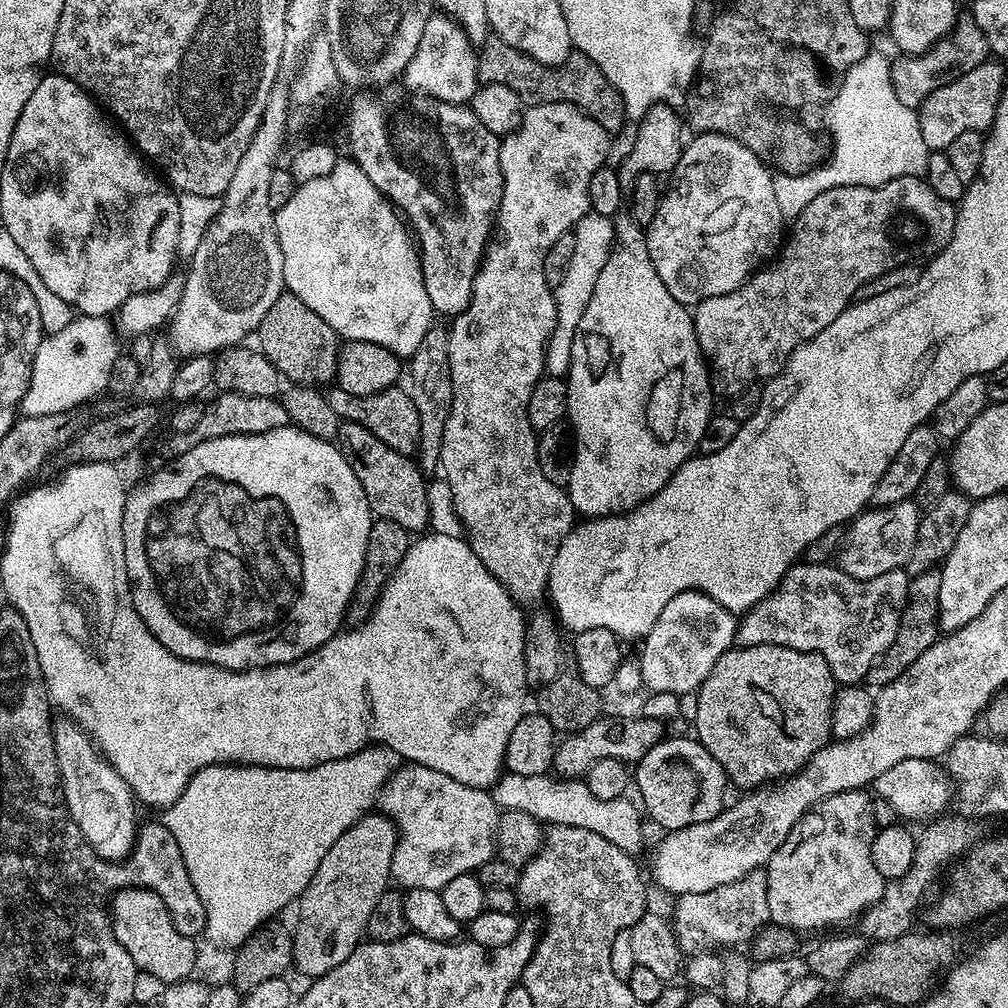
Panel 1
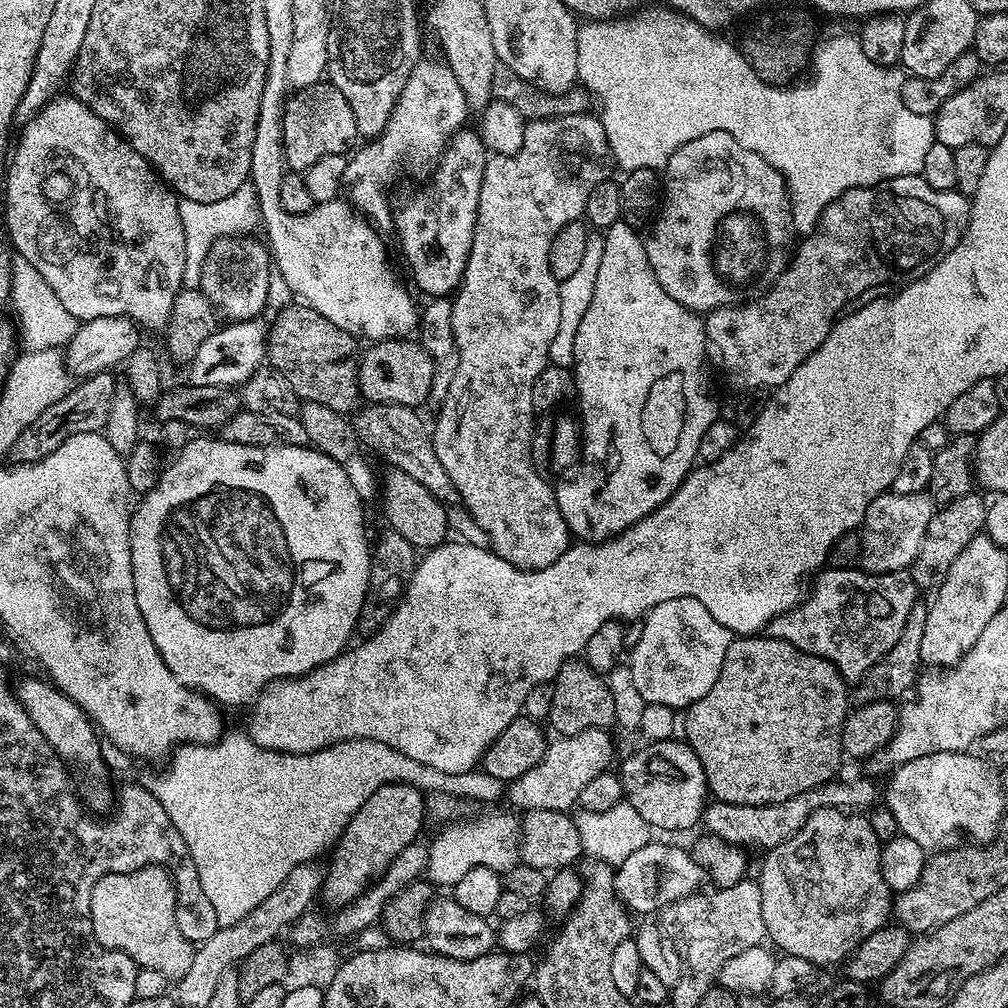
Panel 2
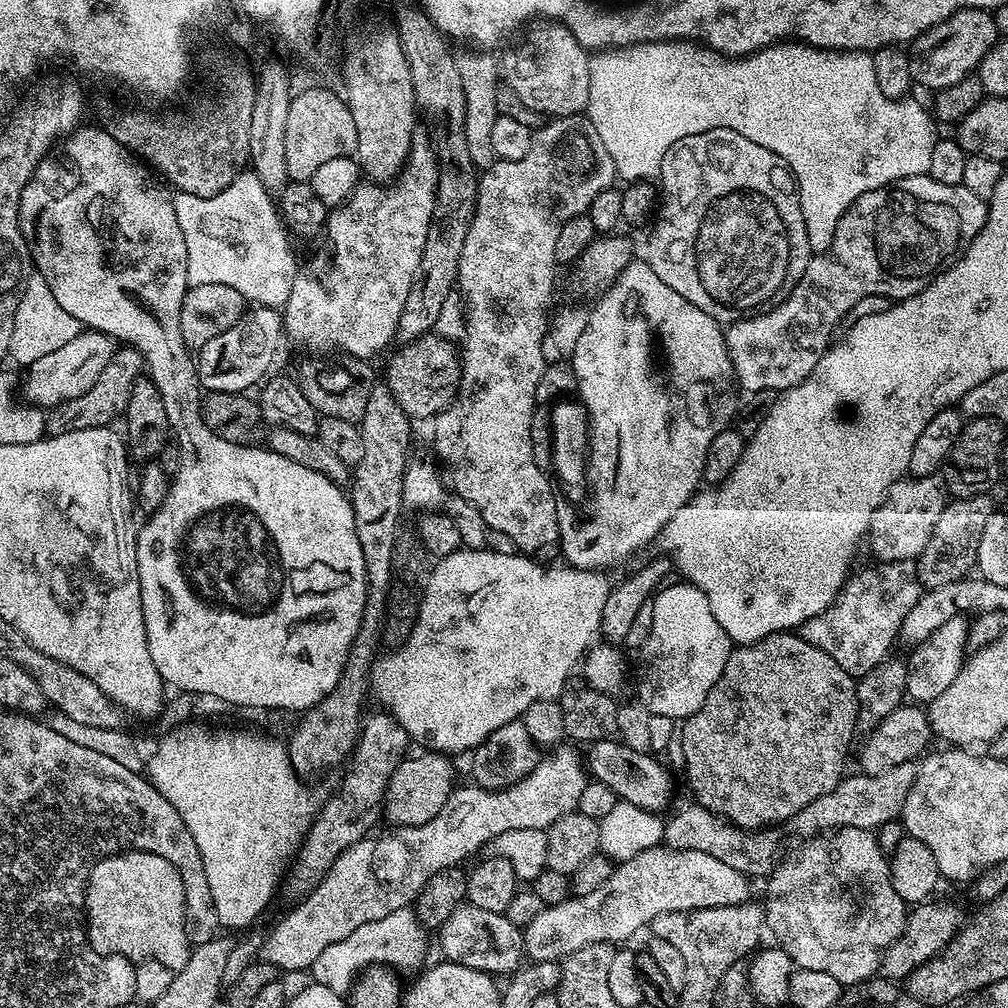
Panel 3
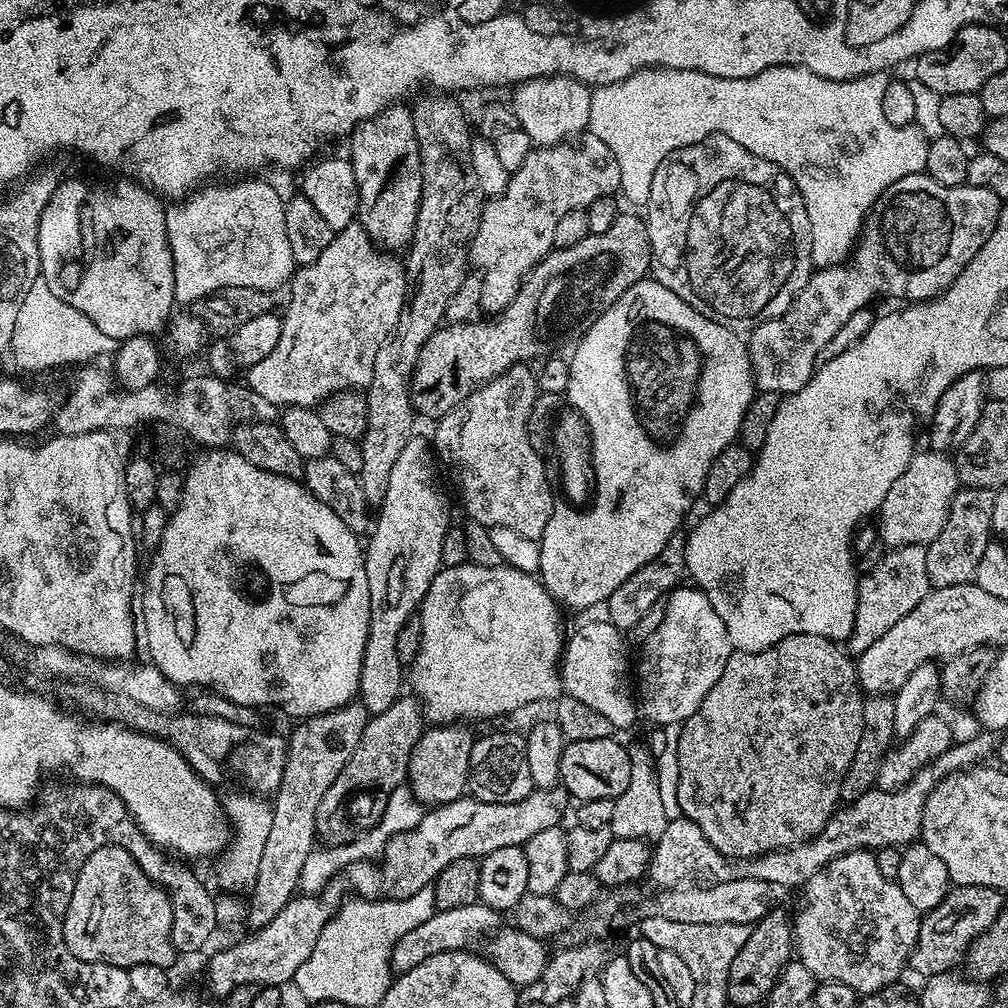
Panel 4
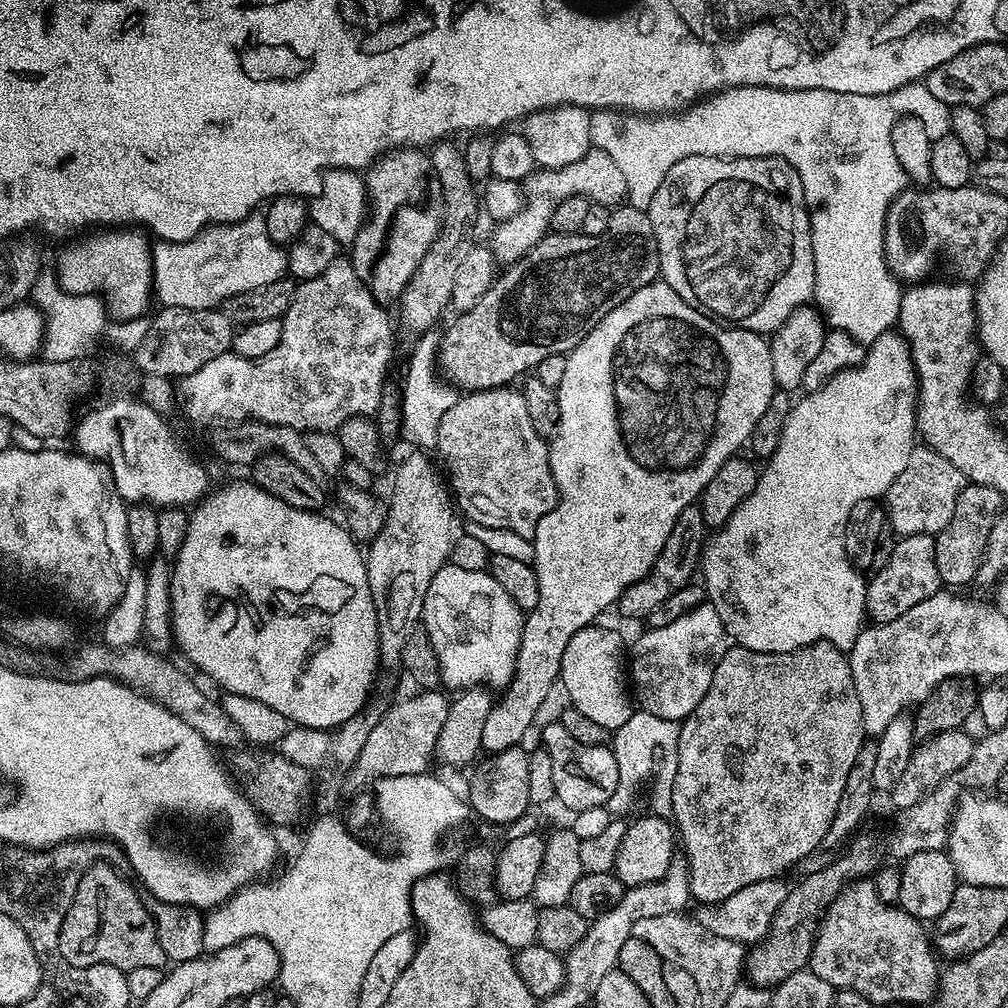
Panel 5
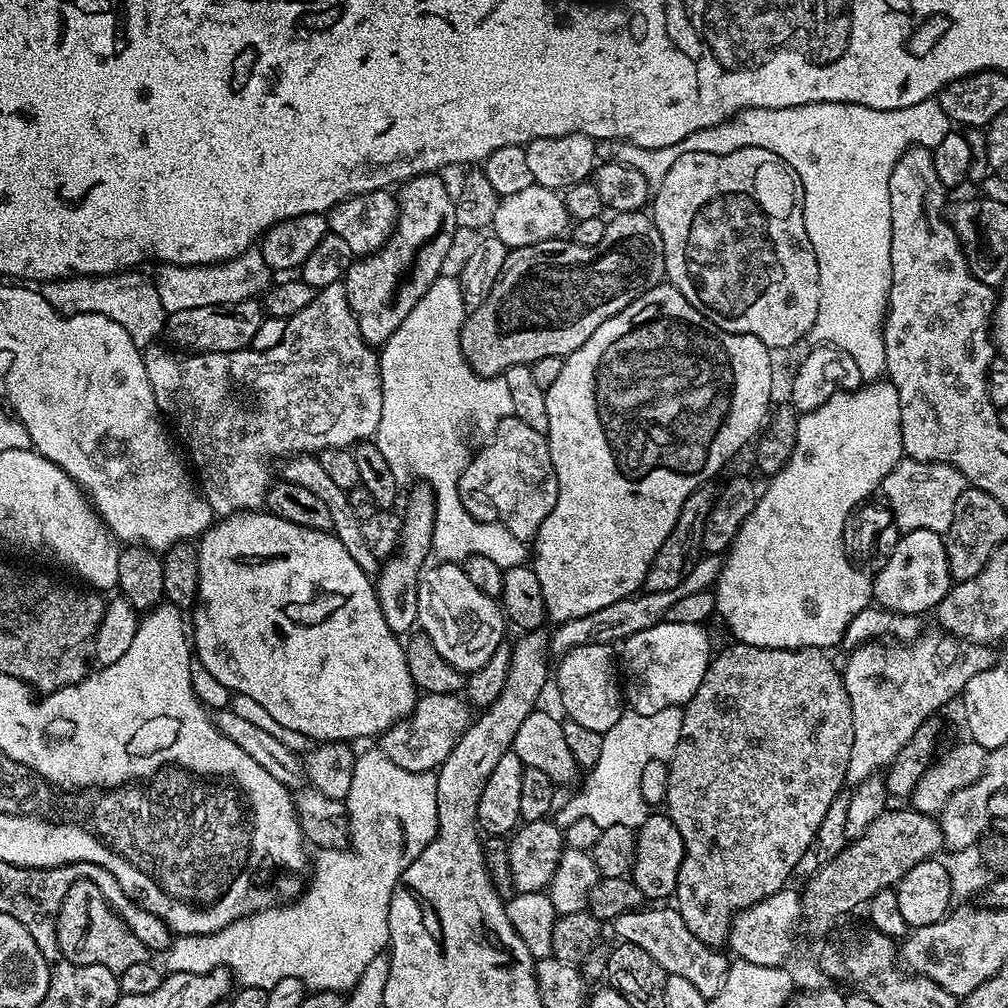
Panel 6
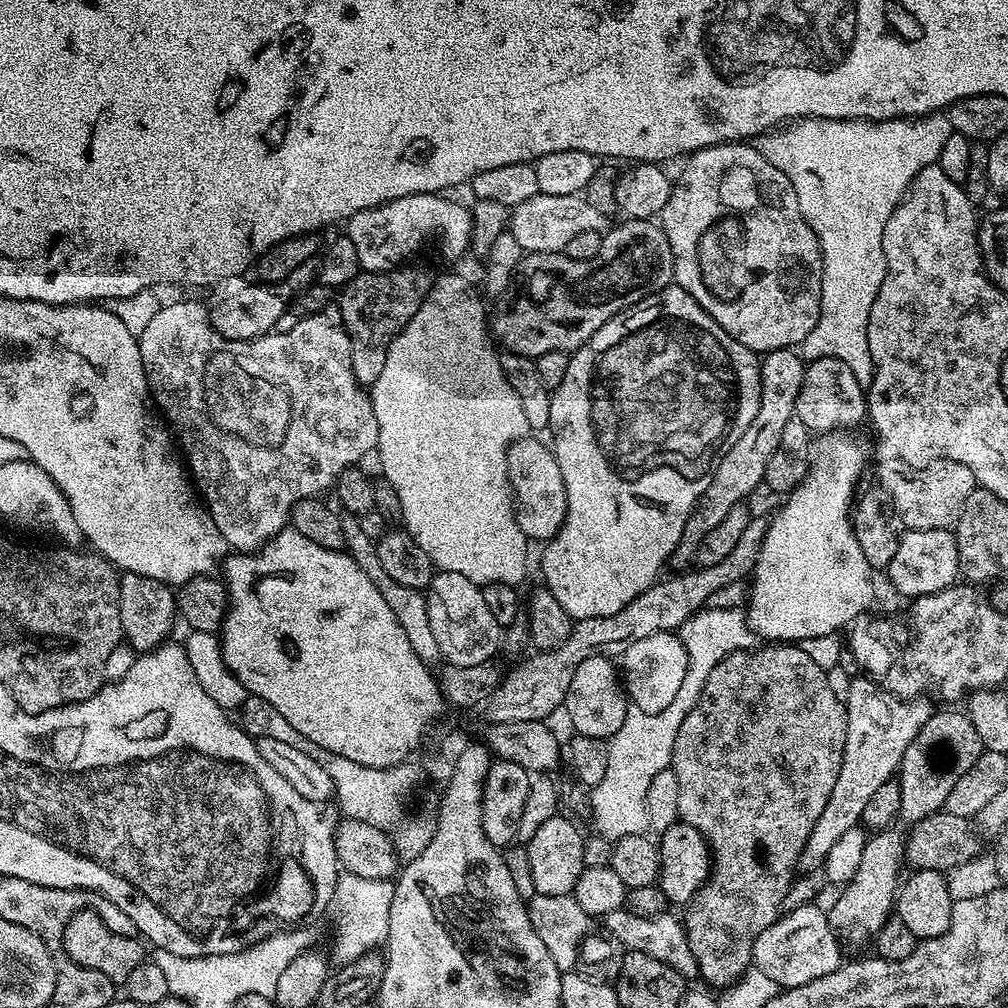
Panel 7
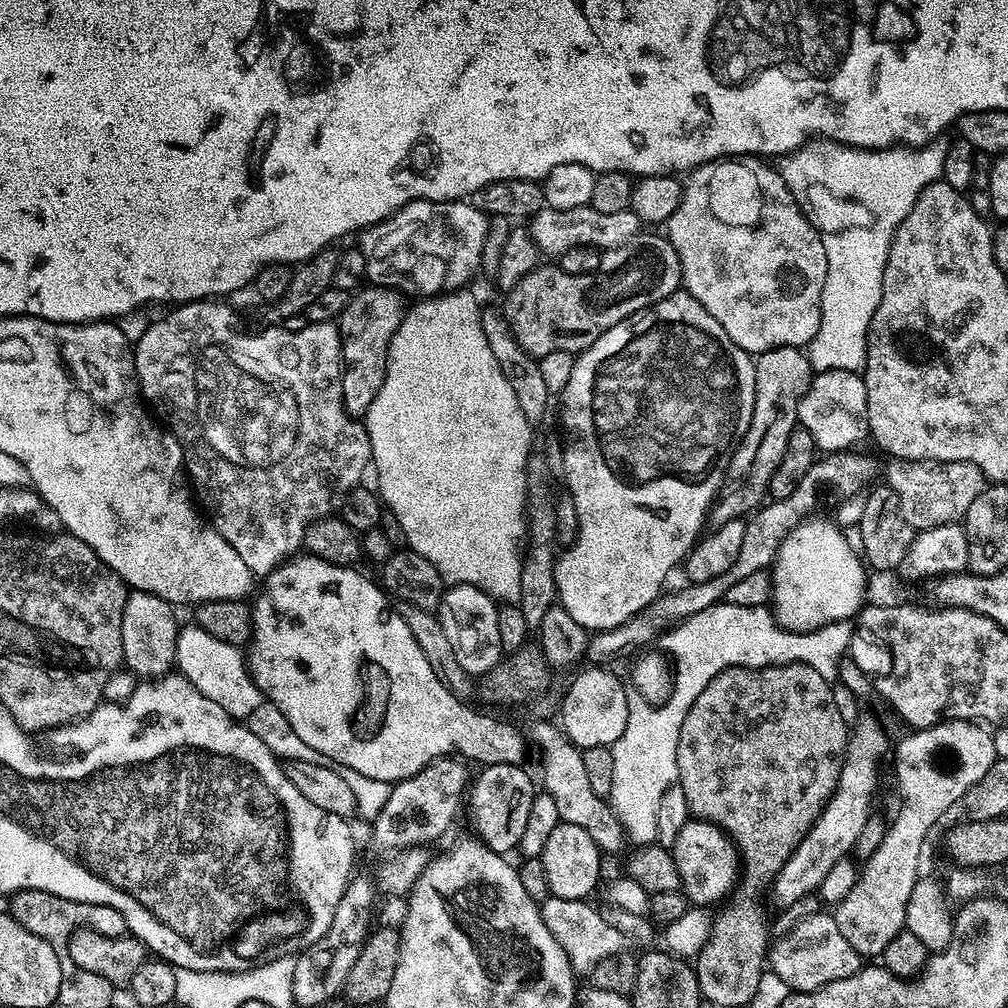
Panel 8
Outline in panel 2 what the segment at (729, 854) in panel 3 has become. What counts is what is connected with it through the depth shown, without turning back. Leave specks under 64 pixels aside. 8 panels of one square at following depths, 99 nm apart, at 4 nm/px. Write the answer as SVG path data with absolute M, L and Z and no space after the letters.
M837 779L835 782L824 784L821 788L815 788L809 792L798 794L794 798L790 798L786 802L778 802L770 806L738 806L730 802L722 802L716 800L709 803L705 807L702 817L703 827L708 827L707 831L726 841L727 844L737 846L745 846L744 844L753 844L756 848L767 850L769 848L777 848L782 842L786 842L790 838L794 838L794 834L798 834L798 830L802 830L802 826L806 822L806 818L810 818L810 814L815 812L817 808L839 808L841 810L868 810L877 803L876 788L868 780L843 780Z

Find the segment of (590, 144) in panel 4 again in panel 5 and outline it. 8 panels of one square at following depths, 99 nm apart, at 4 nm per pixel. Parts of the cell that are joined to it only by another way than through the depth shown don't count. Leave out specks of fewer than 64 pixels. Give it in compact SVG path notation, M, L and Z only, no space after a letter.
M591 147L588 153L578 162L570 162L570 166L561 168L537 167L522 182L522 191L525 202L524 207L514 218L499 221L495 225L496 233L492 236L490 247L501 265L507 266L516 263L525 256L538 241L545 239L549 231L554 206L562 202L562 198L571 196L584 196L593 204L605 204L610 210L625 203L628 191L626 190L626 177L622 169L600 148Z

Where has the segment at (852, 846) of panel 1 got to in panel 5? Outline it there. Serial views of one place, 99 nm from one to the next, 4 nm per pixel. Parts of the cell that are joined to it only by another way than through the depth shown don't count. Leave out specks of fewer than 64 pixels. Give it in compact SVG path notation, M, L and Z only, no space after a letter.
M871 879L854 880L847 884L834 902L828 905L824 919L820 921L820 931L812 944L810 970L830 982L833 990L849 988L871 1000L873 1005L880 1004L924 1004L933 999L938 991L937 957L930 947L930 940L924 937L925 925L915 920L904 908L887 904L878 898Z

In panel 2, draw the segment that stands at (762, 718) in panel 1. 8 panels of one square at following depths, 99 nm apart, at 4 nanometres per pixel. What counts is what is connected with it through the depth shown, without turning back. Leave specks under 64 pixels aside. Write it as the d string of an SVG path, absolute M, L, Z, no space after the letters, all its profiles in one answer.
M753 634L733 639L722 670L718 670L718 682L683 713L682 736L698 754L698 762L706 770L708 791L716 800L738 806L770 806L837 779L840 760L845 759L842 734L849 711L850 685L829 660L806 654L790 642Z

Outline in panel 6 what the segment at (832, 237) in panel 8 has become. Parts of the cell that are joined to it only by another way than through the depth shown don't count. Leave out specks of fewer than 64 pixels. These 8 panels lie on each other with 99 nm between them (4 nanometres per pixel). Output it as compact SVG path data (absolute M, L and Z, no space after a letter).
M935 99L923 100L914 106L906 106L898 110L874 110L866 106L858 106L857 104L843 104L842 102L818 102L817 104L803 104L802 106L794 106L793 108L746 108L742 112L736 113L731 120L725 120L723 124L707 128L706 130L698 130L694 134L690 134L690 138L686 138L681 144L674 146L666 146L665 148L639 148L627 142L613 142L611 140L599 141L596 145L596 155L600 158L611 157L615 163L625 164L627 168L633 168L642 174L642 178L648 180L649 185L658 186L662 182L662 178L666 178L666 170L670 170L670 166L674 166L674 162L684 152L701 152L702 154L725 155L734 151L740 151L743 148L761 148L762 150L770 150L770 154L778 154L778 158L782 158L787 164L798 174L798 178L804 187L804 221L806 222L806 234L810 238L810 242L814 246L814 254L818 262L818 274L820 275L820 305L818 306L818 318L814 322L810 333L811 339L816 339L815 343L820 346L837 348L838 350L846 350L846 354L850 354L850 358L854 358L854 362L858 362L858 370L860 371L860 379L864 382L876 382L885 375L886 361L884 358L884 337L882 329L886 324L886 313L888 311L888 291L892 289L892 263L890 262L890 242L892 241L892 223L890 222L890 178L894 166L900 157L909 151L911 144L921 144L921 149L931 150L938 146L938 142L942 142L942 138L946 138L946 134L950 130L950 121L948 115L942 110L942 106Z

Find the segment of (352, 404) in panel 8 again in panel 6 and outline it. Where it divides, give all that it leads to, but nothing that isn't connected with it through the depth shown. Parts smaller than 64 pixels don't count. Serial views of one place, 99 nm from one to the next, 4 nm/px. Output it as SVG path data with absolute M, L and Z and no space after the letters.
M436 174L414 176L399 185L395 232L378 251L352 263L343 278L360 335L373 346L383 346L392 337L406 314L418 306L422 294L445 271L444 259L452 248L452 235L457 234L458 227L453 193L448 193L440 178Z

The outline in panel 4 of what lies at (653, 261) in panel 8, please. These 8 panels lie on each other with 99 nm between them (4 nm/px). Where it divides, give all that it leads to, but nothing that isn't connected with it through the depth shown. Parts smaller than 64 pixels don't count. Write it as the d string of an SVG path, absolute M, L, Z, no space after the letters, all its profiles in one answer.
M622 214L606 230L606 234L590 234L582 238L582 242L574 242L574 246L565 248L553 247L546 253L532 271L520 283L518 294L503 312L497 312L491 318L477 318L466 324L449 324L437 328L434 334L422 346L415 372L411 377L412 405L422 417L445 416L454 406L458 406L465 398L479 388L485 380L493 380L507 368L516 364L532 362L535 356L545 355L544 347L552 348L563 340L579 338L630 286L649 275L652 267L652 251L650 250L650 234L645 217Z

